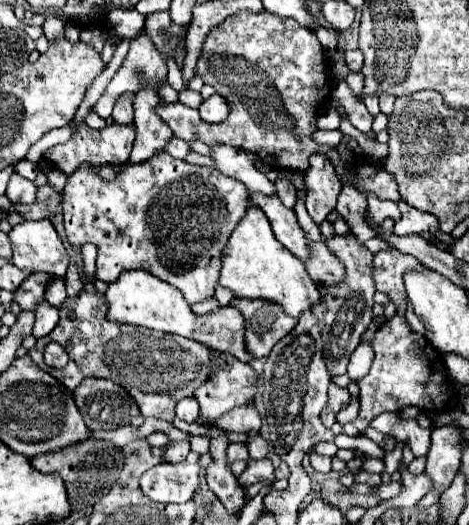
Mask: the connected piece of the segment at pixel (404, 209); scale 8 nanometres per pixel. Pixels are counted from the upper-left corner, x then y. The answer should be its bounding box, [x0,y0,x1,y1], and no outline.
[394,200,438,236]

